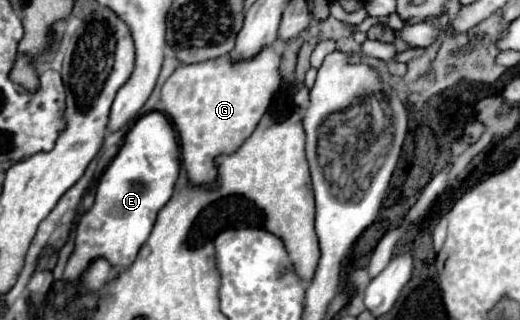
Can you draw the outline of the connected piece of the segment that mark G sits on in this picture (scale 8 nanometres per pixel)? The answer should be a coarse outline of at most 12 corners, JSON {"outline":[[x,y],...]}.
{"outline":[[280,55],[180,65],[162,87],[194,187],[252,135]]}

